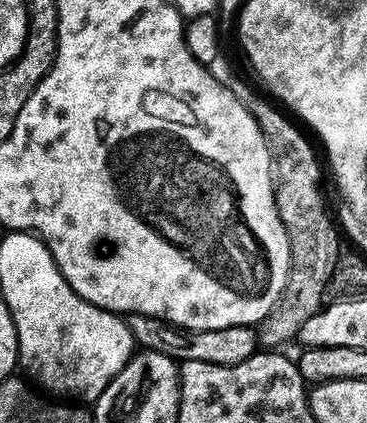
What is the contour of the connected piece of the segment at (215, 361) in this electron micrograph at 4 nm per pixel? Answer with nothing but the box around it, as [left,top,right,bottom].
[127,315,259,365]

